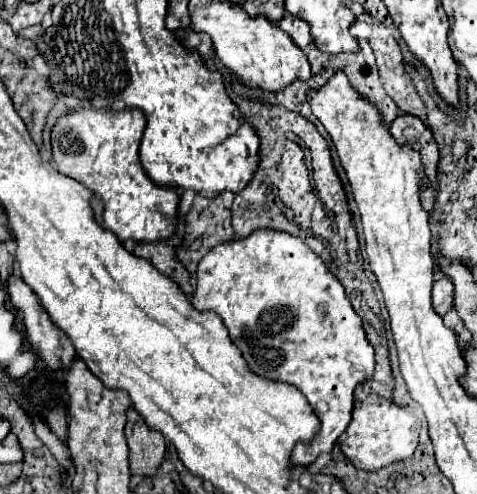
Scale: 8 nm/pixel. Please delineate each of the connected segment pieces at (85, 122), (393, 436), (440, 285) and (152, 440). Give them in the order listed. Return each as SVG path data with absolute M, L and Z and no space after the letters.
M78 107L62 115L52 127L52 155L56 169L80 181L92 191L90 207L96 221L110 229L120 241L168 239L178 221L178 193L154 185L144 173L138 157L146 117L140 109L96 109Z
M370 393L364 401L354 403L352 421L344 431L346 439L340 441L340 449L356 469L376 471L394 461L410 457L418 445L418 435L420 423L406 411L406 407L396 405L394 401L384 399L376 393Z
M440 277L434 281L432 287L432 305L438 315L444 315L446 309L450 309L454 303L454 285L448 277Z
M132 405L126 411L126 441L130 447L130 471L136 475L150 475L154 465L164 457L166 439L160 431L148 427Z

